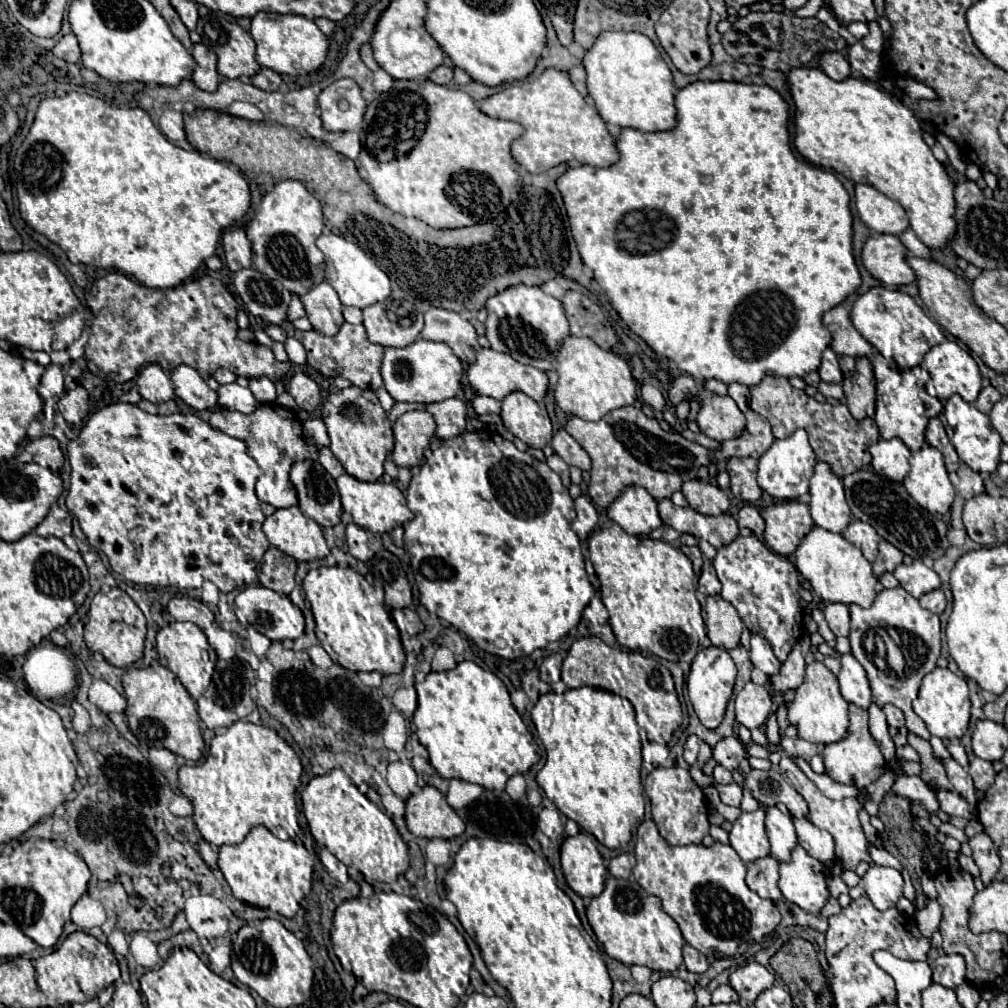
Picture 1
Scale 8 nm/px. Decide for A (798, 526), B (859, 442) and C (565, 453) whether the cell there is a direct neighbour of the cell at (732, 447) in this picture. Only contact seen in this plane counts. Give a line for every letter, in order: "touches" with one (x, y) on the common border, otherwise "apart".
A: apart
B: touches (765, 419)
C: touches (579, 445)

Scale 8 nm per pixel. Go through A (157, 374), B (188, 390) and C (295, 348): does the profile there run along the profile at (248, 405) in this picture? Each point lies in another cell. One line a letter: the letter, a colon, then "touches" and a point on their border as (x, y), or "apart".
A: apart
B: touches (217, 398)
C: apart

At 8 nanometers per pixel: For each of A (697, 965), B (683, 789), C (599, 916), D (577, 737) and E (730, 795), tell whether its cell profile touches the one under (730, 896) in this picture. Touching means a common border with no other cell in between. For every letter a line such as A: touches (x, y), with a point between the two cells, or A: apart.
A: touches (698, 950)
B: touches (667, 841)
C: touches (661, 907)
D: touches (635, 827)
E: apart

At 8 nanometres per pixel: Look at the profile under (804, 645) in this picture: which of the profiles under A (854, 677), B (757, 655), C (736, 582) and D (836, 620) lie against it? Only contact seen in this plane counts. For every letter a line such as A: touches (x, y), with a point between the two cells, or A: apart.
A: apart
B: touches (777, 672)
C: touches (792, 647)
D: apart

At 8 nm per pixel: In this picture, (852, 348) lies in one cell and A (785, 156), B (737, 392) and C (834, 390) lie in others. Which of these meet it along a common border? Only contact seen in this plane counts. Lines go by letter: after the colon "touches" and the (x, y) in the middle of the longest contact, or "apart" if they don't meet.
A: touches (827, 327)
B: apart
C: apart

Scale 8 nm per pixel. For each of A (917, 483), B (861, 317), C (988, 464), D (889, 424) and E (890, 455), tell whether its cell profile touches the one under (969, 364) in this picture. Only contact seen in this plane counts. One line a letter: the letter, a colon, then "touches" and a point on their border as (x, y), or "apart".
A: apart
B: touches (932, 347)
C: touches (960, 396)
D: touches (926, 370)
E: apart

